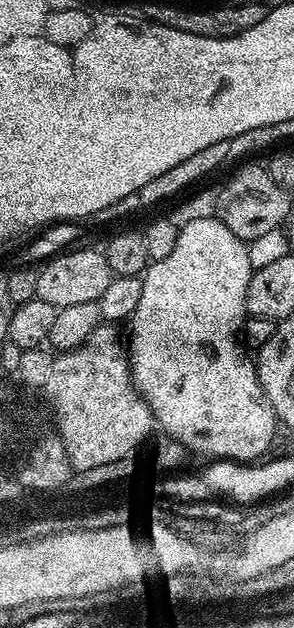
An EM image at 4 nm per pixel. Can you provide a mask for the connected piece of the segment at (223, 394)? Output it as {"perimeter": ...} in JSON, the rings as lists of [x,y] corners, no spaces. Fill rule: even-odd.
{"perimeter":[[[207,215],[198,217],[186,226],[180,227],[178,243],[174,243],[174,251],[166,255],[166,259],[151,262],[142,274],[141,295],[138,299],[137,309],[133,311],[130,318],[132,325],[132,341],[127,342],[128,360],[132,371],[132,384],[136,386],[137,393],[143,397],[148,404],[148,410],[152,412],[155,424],[165,429],[167,436],[178,444],[184,445],[186,450],[193,454],[201,453],[204,459],[227,459],[243,463],[252,463],[263,458],[263,453],[272,445],[272,436],[278,429],[278,418],[272,405],[268,402],[266,391],[260,382],[260,376],[256,374],[256,366],[253,358],[244,357],[245,346],[242,344],[242,330],[246,320],[246,291],[250,287],[250,279],[254,270],[251,267],[248,245],[226,227],[219,217]]]}

